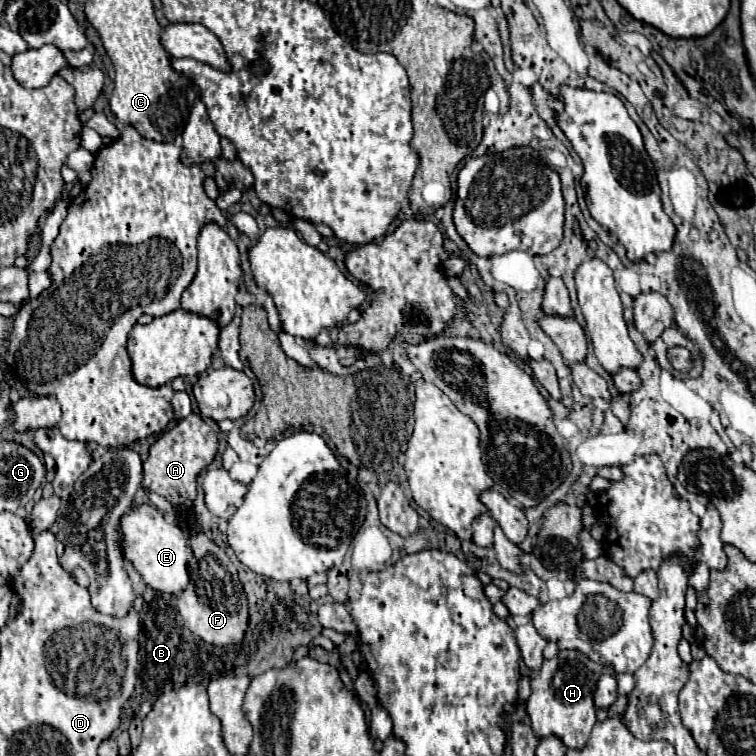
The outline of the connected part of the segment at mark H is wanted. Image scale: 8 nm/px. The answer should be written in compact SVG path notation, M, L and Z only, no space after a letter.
M559 658L545 660L541 670L531 680L531 696L527 700L527 714L539 738L557 736L567 748L583 748L597 722L593 694L595 680L589 680L587 666L575 658L575 664Z

